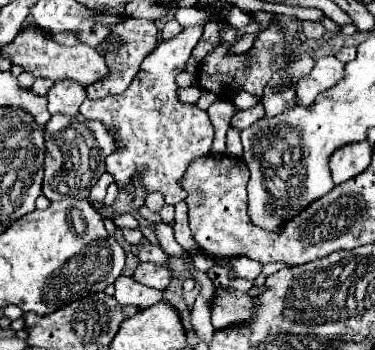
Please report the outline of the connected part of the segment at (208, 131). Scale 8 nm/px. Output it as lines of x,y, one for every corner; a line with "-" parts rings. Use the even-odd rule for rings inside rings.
201,26
183,28
173,40
161,42
141,64
135,80
123,94
105,96
99,100
85,100
81,104
81,116
87,120
99,120
113,136
115,150
105,158
107,172
117,184
131,184
139,180
145,194
161,192
165,202
175,206
185,200
187,194
179,186
179,178
187,170
187,164
199,156
211,152
213,124
209,114
195,104
185,104
179,100
175,76
183,72
191,50
201,38
-
193,40
193,44
189,42

